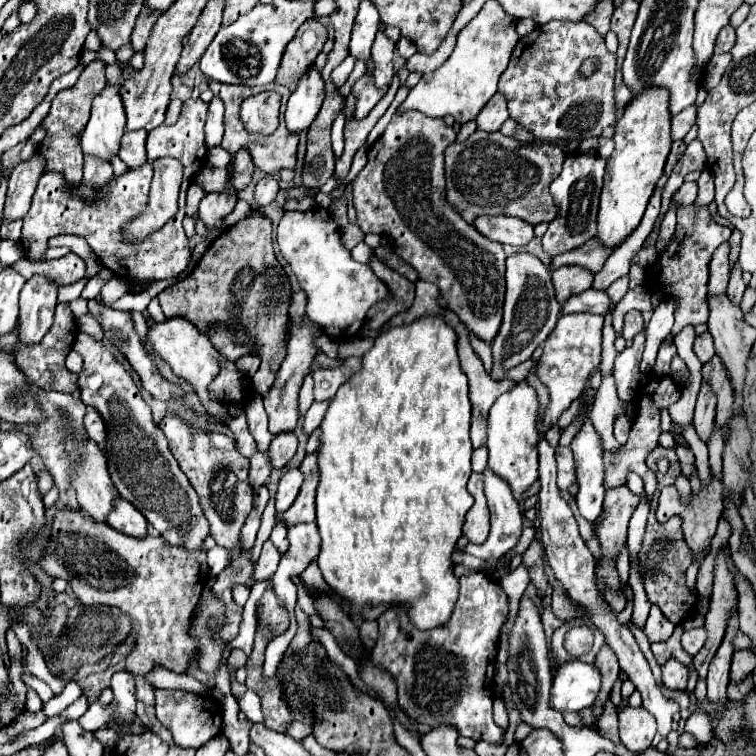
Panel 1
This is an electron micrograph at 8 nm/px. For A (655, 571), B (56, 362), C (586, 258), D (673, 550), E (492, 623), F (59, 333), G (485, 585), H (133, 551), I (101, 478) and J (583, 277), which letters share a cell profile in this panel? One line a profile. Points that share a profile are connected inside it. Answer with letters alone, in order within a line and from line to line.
A D
B F
C
E G
H
I
J

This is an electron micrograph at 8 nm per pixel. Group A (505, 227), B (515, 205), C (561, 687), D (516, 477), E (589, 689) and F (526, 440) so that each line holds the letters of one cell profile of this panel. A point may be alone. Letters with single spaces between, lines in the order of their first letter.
A
B
C E
D F

